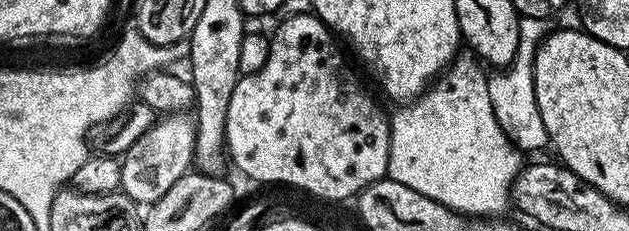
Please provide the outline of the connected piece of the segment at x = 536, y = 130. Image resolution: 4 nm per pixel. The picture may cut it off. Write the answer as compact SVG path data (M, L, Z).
M521 17L519 20L519 47L515 51L515 59L504 71L497 71L489 77L491 91L491 107L495 111L495 119L499 119L499 127L507 135L507 139L522 154L537 153L549 145L547 127L543 127L543 115L539 115L539 103L535 99L535 83L533 82L533 64L537 48L550 32L549 21Z

